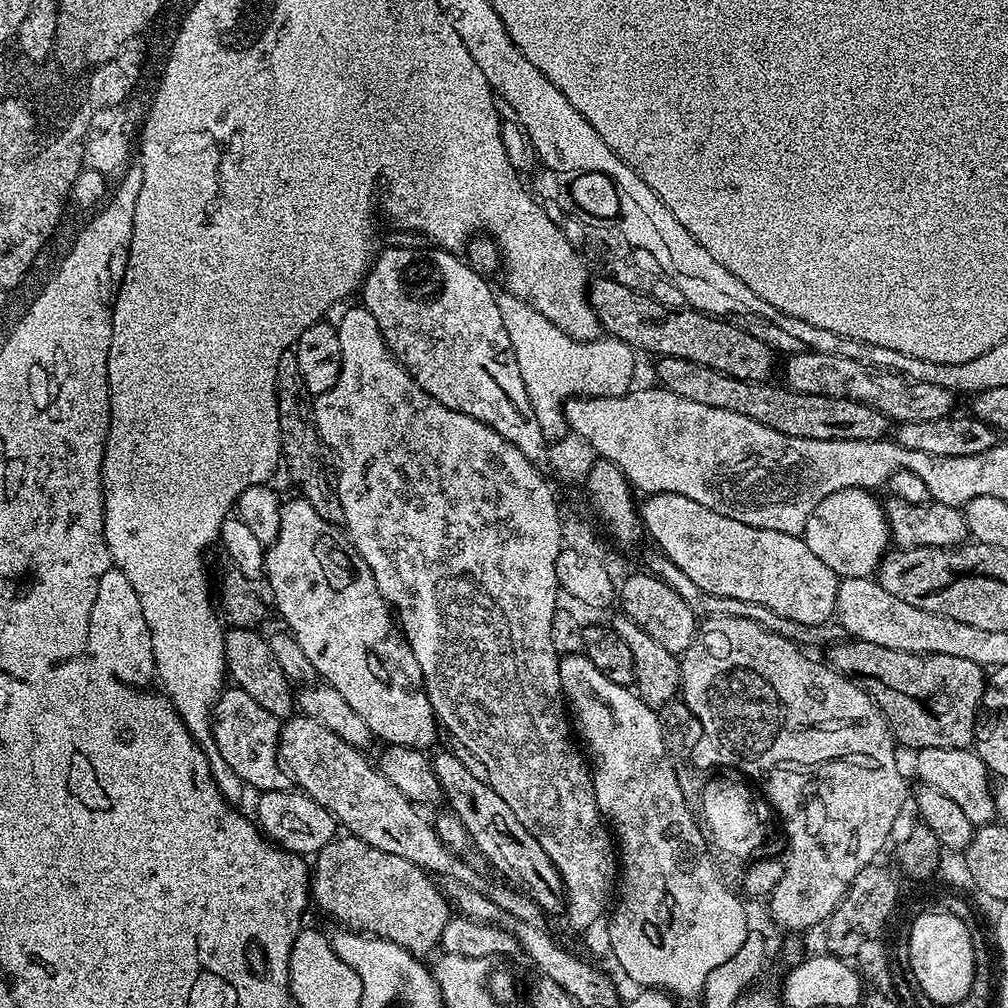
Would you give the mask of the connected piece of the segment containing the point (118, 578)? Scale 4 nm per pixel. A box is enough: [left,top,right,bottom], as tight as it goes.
[87,566,156,686]

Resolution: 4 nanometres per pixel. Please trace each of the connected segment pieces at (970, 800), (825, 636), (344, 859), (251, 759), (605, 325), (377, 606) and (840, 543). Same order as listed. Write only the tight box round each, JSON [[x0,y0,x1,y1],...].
[[916,747,995,826],[646,554,849,650],[310,834,454,958],[212,686,294,792],[588,278,777,384],[264,499,438,749],[802,488,890,578]]

